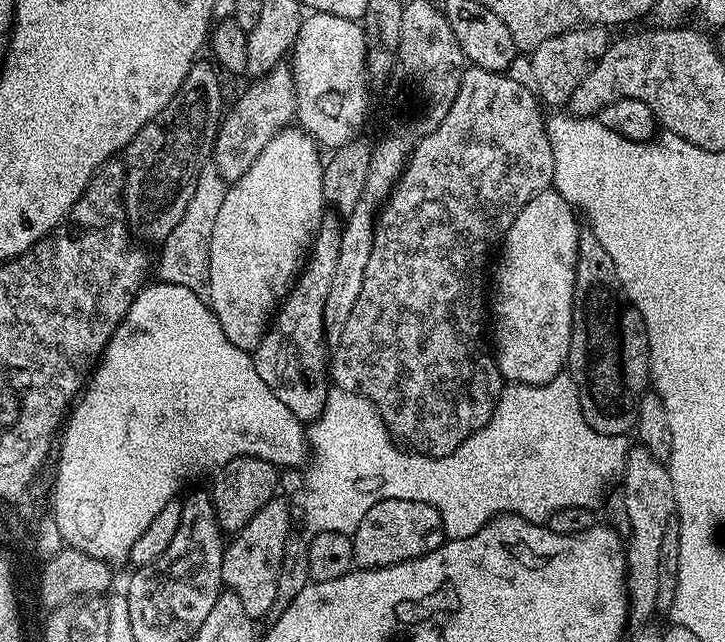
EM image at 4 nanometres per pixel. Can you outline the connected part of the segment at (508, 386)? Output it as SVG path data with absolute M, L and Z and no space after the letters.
M568 374L555 376L555 378L545 384L505 383L500 389L500 398L496 401L496 409L490 418L490 422L486 422L486 426L482 426L473 436L466 438L462 442L462 446L455 448L448 456L424 456L421 452L405 450L397 443L392 433L388 431L387 426L384 425L384 419L365 396L361 396L359 392L347 392L338 387L333 387L329 391L322 414L318 419L311 421L310 430L310 456L312 461L307 465L307 468L309 467L308 470L306 468L307 491L304 493L302 507L304 507L304 520L312 527L311 531L313 533L346 532L351 534L358 526L358 522L362 522L362 518L366 518L366 510L370 510L370 506L390 498L402 498L410 502L426 502L430 506L437 508L444 518L444 534L449 540L470 538L470 534L478 534L478 530L482 530L482 526L490 523L495 516L505 514L520 516L524 520L533 522L548 522L551 521L556 512L567 512L569 509L578 508L592 510L595 509L595 504L602 503L604 495L608 492L608 487L611 484L616 486L621 483L624 474L624 464L627 462L630 449L630 444L626 442L627 439L624 436L607 436L601 432L595 432L588 425L586 418L582 414L582 406L578 398L578 386L572 380L571 375Z

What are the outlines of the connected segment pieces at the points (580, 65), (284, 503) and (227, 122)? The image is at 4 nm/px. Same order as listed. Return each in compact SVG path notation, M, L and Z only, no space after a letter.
M581 26L558 34L554 38L546 38L542 46L538 46L530 54L532 60L532 80L534 91L545 105L548 104L552 110L556 110L559 104L567 105L572 99L574 90L590 74L590 70L606 54L610 43L610 36L607 36L605 29L600 26Z
M273 498L270 502L266 502L266 506L262 506L262 510L258 510L258 514L254 514L254 518L250 518L250 522L246 522L246 526L242 526L242 530L235 533L227 541L224 549L222 578L224 579L225 589L238 594L238 599L242 602L246 614L253 618L264 615L267 617L274 606L274 598L278 590L278 570L282 566L282 554L286 550L286 542L290 539L291 532L288 531L292 528L292 512L290 509L292 508L288 500L284 498Z
M281 62L266 74L255 77L251 83L233 102L232 109L223 113L210 153L211 167L229 186L246 174L254 158L262 152L262 146L266 146L266 142L281 128L291 125L296 114L296 91L292 70L287 63Z

